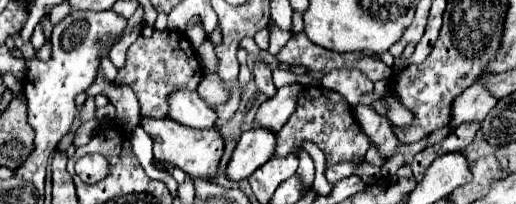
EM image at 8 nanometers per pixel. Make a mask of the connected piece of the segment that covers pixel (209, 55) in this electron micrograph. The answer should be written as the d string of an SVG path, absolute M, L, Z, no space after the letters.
M206 40L196 49L196 53L198 58L200 56L200 64L203 72L205 68L206 74L215 73L218 66L218 59L215 55L214 45L209 40Z

